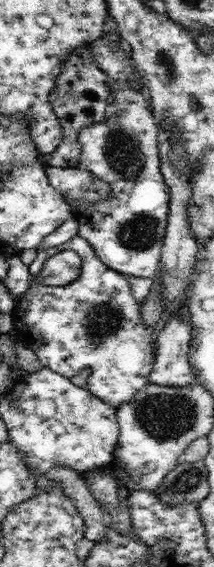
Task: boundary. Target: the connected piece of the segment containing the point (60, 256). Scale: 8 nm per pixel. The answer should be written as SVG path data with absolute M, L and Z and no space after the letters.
M64 250L54 254L45 262L39 274L39 287L63 288L73 282L81 272L80 256L73 250Z

